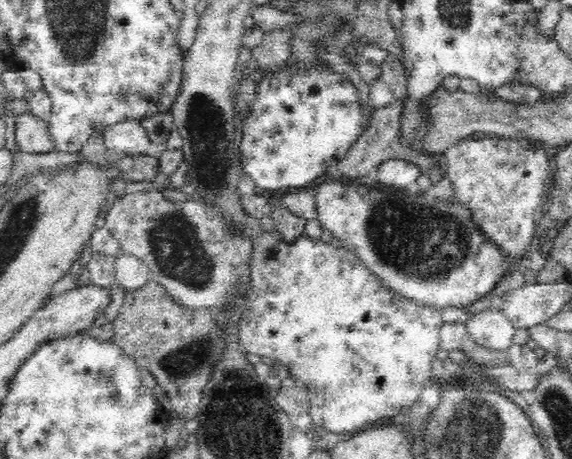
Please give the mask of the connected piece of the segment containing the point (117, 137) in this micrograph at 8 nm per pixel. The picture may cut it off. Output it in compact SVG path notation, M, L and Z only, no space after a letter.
M122 119L102 129L106 148L128 154L145 154L150 140L136 119Z

